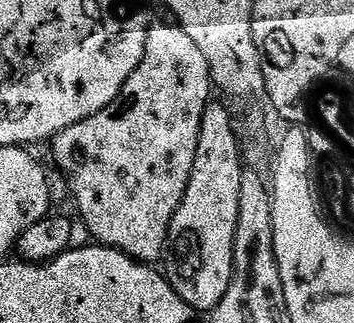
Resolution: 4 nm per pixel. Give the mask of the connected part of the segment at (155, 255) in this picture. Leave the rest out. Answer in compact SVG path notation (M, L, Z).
M176 23L169 24L149 26L144 59L140 59L140 67L132 71L116 100L87 121L60 131L48 145L54 152L55 163L66 172L66 185L78 204L87 231L94 236L91 238L107 249L119 249L143 263L163 260L166 242L170 240L170 224L176 207L184 199L192 163L196 163L204 111L212 101L208 59L204 59L188 31Z

